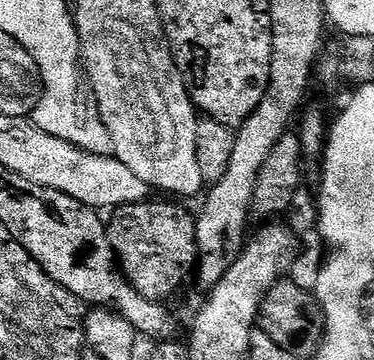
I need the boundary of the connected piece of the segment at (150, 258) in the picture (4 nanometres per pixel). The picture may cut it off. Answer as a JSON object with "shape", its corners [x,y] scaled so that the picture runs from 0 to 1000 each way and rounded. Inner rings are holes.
{"shape":[[[380,561],[372,567],[334,567],[326,578],[299,581],[289,603],[286,631],[291,639],[291,669],[302,700],[313,708],[313,731],[326,756],[398,833],[422,839],[449,836],[449,822],[484,789],[495,753],[519,742],[527,708],[527,614],[519,592],[481,578],[473,567],[409,567],[412,561]]]}

